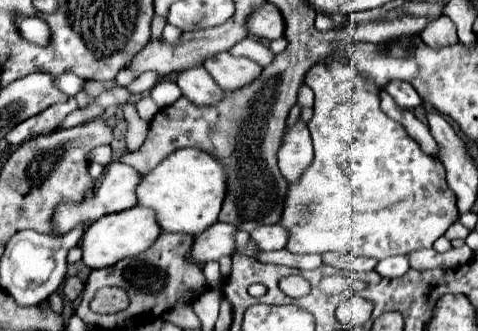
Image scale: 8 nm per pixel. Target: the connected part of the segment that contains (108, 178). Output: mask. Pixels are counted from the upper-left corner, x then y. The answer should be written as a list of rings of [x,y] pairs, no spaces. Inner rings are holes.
[[[109,163],[105,167],[105,173],[103,173],[103,179],[97,187],[97,193],[91,197],[91,199],[81,199],[81,201],[65,201],[61,205],[57,205],[55,209],[55,215],[51,219],[51,225],[53,225],[53,231],[59,233],[59,235],[65,235],[69,231],[73,231],[77,225],[91,225],[95,223],[99,217],[103,215],[109,215],[109,213],[119,213],[119,211],[125,211],[125,209],[131,209],[133,205],[137,205],[137,197],[135,197],[135,187],[139,183],[141,175],[129,167],[129,165],[123,165],[123,163]]]

